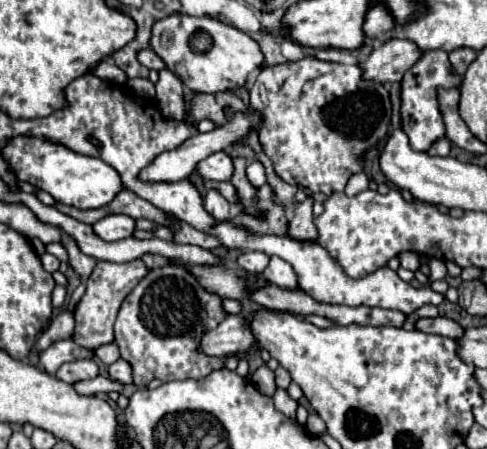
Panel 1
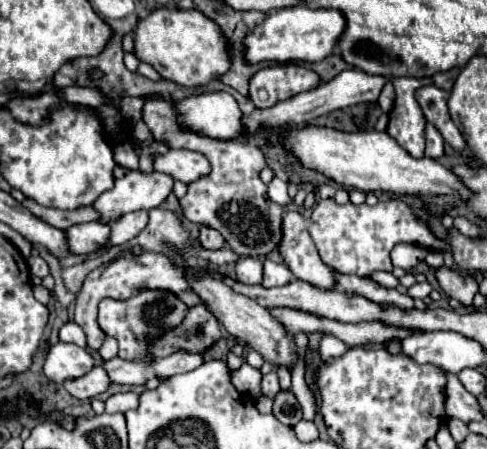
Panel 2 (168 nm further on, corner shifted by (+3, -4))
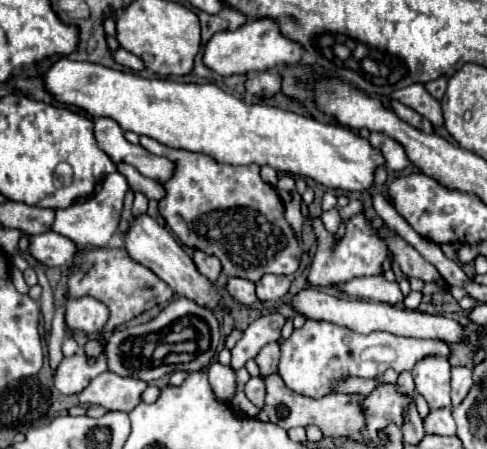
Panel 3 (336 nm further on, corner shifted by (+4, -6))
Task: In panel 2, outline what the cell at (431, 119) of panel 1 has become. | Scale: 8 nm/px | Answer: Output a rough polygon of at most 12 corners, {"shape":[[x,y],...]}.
{"shape":[[395,77],[387,133],[413,157],[425,153],[427,119],[415,89],[431,77]]}

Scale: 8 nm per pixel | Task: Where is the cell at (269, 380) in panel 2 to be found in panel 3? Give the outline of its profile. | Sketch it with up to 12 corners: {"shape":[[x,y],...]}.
{"shape":[[262,377],[244,385],[246,397],[260,409],[266,395]]}

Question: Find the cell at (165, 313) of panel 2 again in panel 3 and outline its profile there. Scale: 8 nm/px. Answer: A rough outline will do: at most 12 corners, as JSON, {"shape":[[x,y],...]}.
{"shape":[[66,295],[64,321],[70,329],[98,333],[108,307],[92,297]]}

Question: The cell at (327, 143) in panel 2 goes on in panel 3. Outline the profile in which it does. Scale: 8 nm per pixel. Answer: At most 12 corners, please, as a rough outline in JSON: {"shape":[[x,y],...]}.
{"shape":[[62,57],[44,89],[228,165],[370,189],[352,129]]}

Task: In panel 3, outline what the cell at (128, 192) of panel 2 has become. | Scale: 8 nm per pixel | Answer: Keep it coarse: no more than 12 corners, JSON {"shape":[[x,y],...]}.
{"shape":[[110,173],[98,195],[56,209],[50,231],[76,247],[106,247],[128,181]]}

